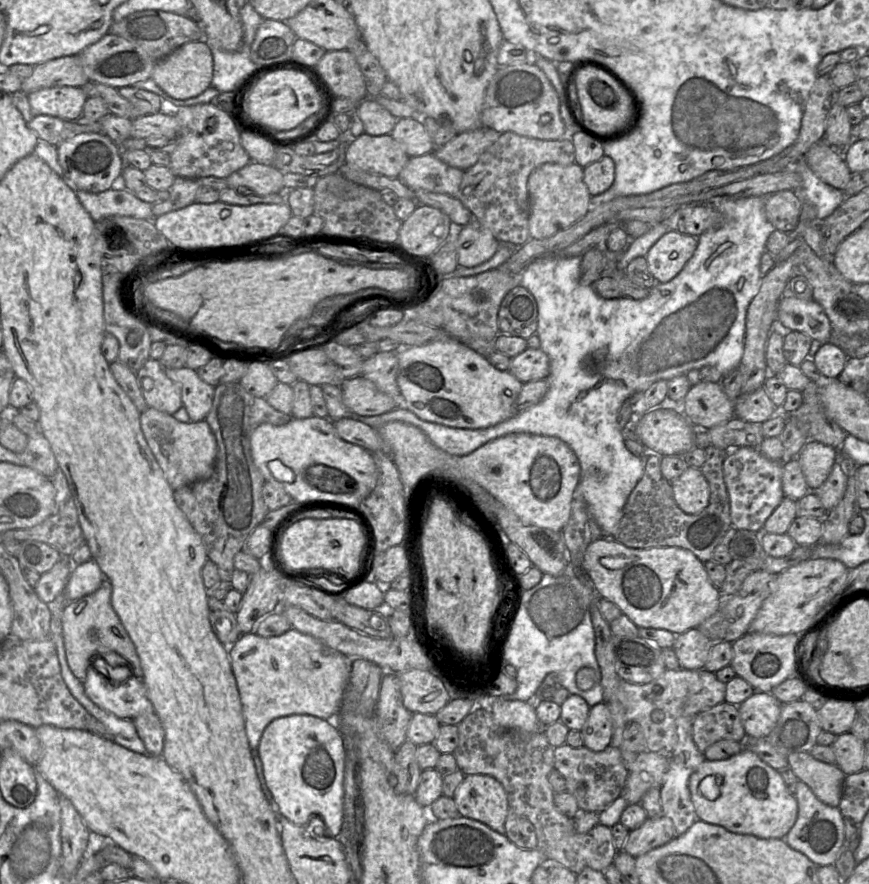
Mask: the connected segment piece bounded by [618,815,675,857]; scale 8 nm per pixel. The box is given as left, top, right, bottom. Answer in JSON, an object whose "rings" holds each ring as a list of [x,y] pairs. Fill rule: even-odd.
{"rings":[[[665,815],[658,818],[647,818],[640,827],[629,832],[622,850],[618,851],[638,857],[665,845],[674,837],[675,829],[670,818]]]}

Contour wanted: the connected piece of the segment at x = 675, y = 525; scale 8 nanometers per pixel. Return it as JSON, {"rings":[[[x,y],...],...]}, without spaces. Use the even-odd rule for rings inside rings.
{"rings":[[[713,445],[705,448],[705,462],[700,470],[709,483],[710,500],[708,506],[699,514],[687,514],[680,509],[674,499],[671,482],[660,470],[660,460],[663,456],[648,455],[643,476],[630,493],[618,528],[611,538],[629,548],[680,547],[690,550],[703,563],[712,560],[715,547],[729,528],[733,527],[723,474],[723,463],[728,451],[730,450]]]}

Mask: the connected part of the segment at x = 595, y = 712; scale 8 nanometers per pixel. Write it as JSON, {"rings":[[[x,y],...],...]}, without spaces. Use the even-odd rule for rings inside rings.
{"rings":[[[602,702],[590,708],[581,731],[583,744],[594,752],[605,750],[612,743],[612,717],[607,705]]]}

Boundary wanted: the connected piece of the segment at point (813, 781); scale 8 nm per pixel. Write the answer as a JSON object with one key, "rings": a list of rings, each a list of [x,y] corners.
{"rings":[[[794,752],[787,759],[791,770],[821,802],[839,806],[846,775],[836,764],[819,761],[809,752]]]}

